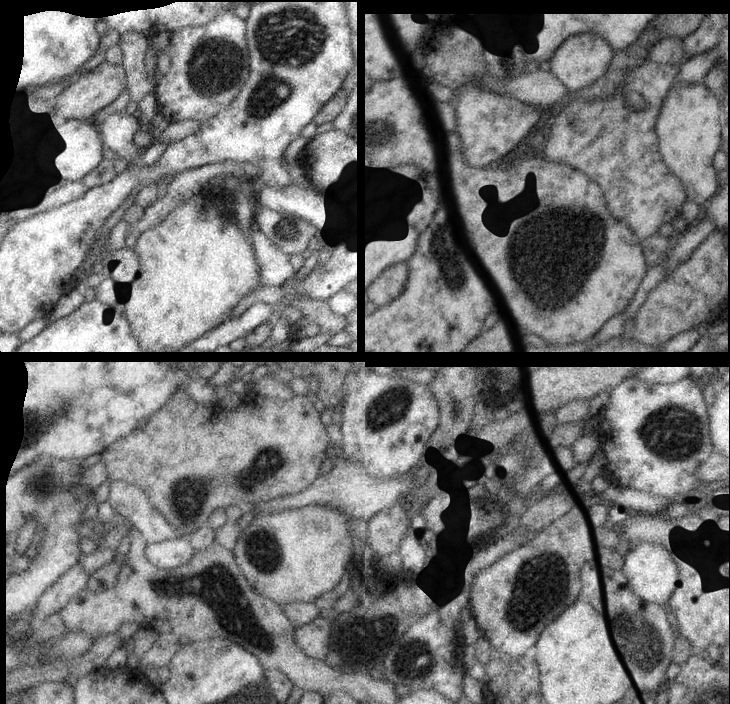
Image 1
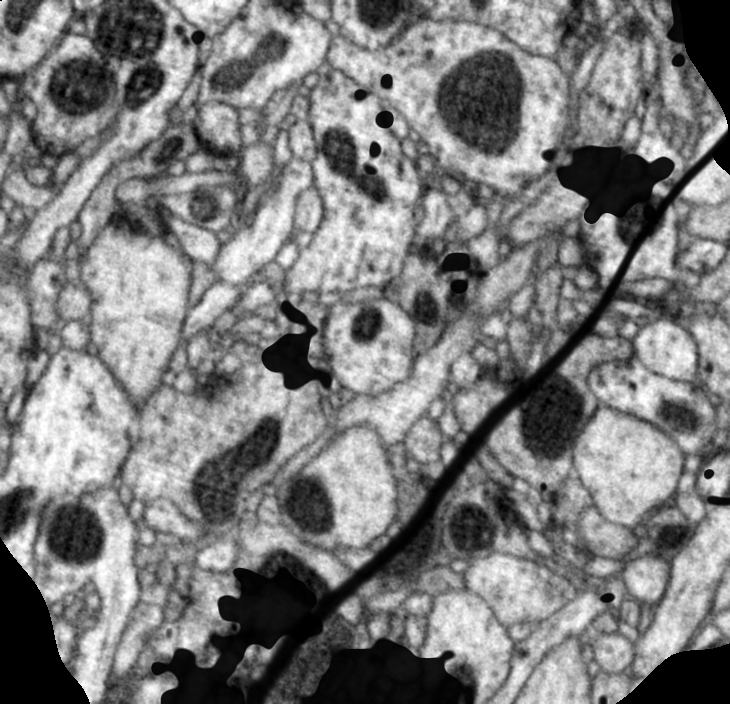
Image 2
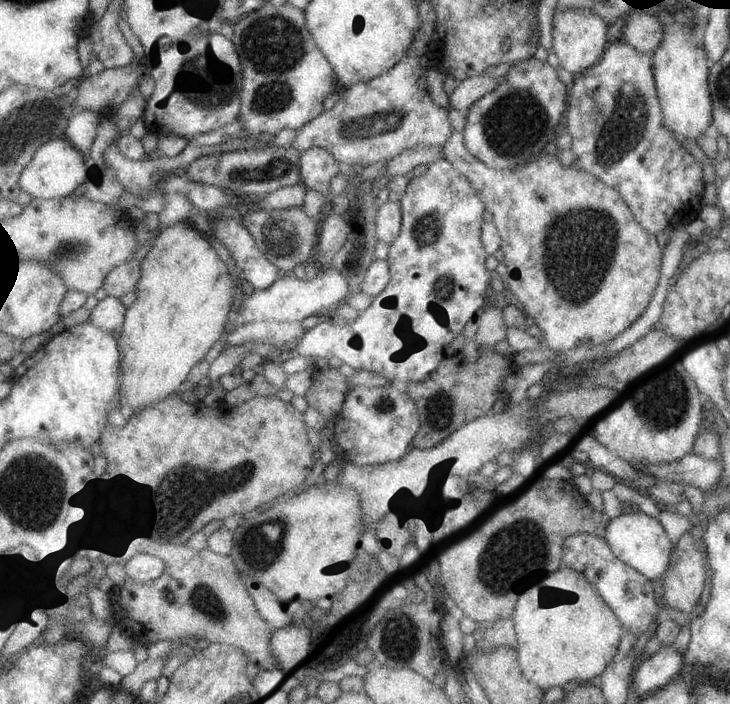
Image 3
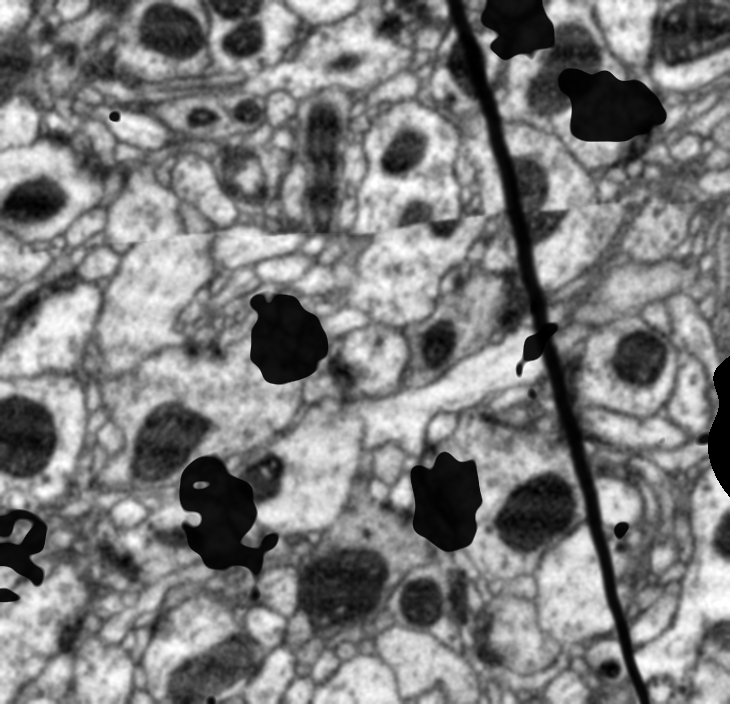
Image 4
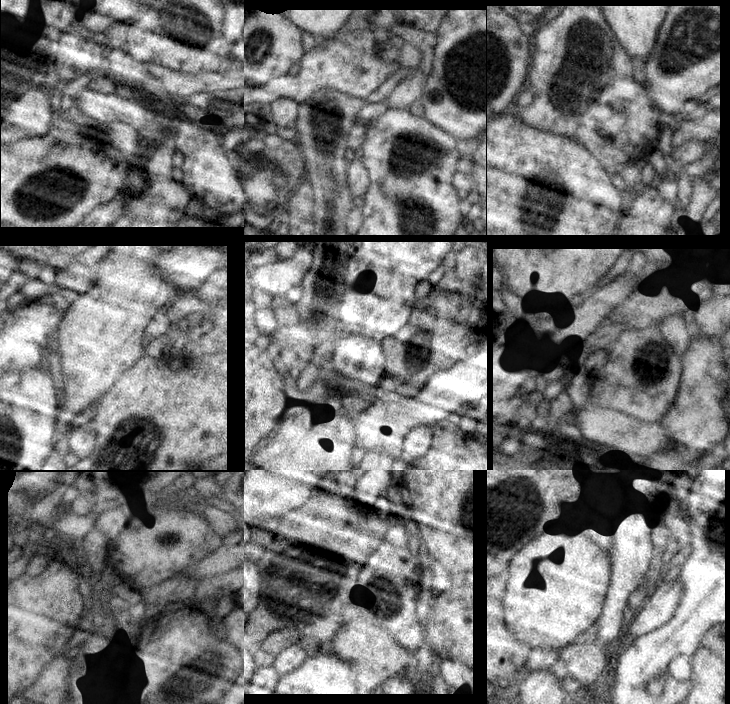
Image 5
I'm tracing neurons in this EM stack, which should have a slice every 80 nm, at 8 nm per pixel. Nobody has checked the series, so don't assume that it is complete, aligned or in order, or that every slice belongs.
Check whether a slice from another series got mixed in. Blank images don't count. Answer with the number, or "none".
none

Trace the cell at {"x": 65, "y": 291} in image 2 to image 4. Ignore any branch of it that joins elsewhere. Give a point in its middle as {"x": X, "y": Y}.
{"x": 91, "y": 222}

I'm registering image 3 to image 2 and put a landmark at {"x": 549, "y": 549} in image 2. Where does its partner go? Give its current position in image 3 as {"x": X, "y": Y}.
{"x": 455, "y": 682}

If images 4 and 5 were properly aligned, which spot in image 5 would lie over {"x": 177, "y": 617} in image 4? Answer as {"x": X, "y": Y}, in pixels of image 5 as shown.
{"x": 163, "y": 622}

